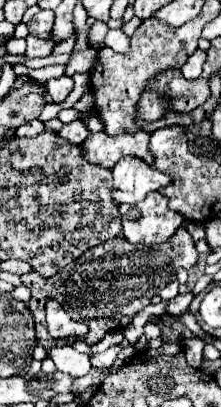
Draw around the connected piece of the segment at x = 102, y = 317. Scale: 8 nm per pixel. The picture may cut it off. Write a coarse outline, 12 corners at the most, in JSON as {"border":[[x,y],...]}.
{"border":[[185,227],[163,245],[117,237],[31,289],[37,339],[47,299],[89,327],[121,331],[199,261]]}

